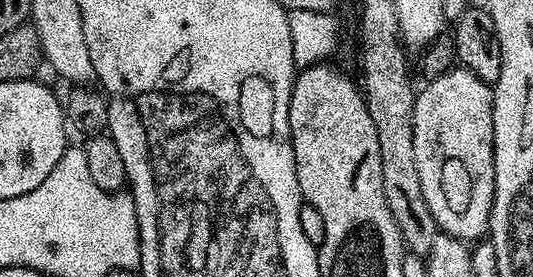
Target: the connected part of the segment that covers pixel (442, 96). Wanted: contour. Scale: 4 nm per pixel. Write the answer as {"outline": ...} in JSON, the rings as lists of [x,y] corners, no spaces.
{"outline":[[[452,67],[439,77],[430,78],[424,89],[418,90],[415,98],[415,122],[413,123],[413,152],[417,154],[417,175],[421,179],[421,191],[425,195],[425,203],[429,203],[429,211],[433,215],[440,230],[453,235],[459,241],[474,243],[488,232],[493,207],[493,191],[495,190],[495,140],[493,139],[493,103],[495,95],[492,86],[487,85],[477,75],[462,67]]]}

